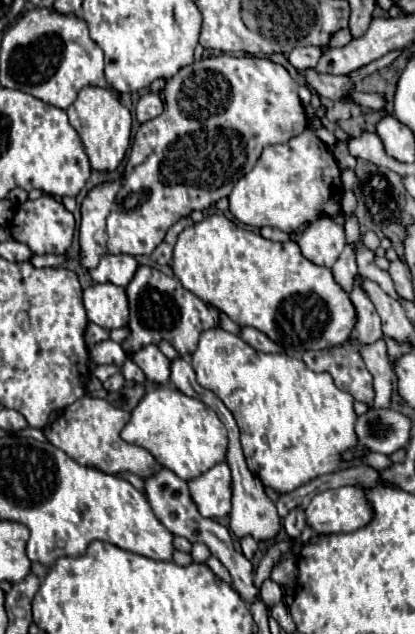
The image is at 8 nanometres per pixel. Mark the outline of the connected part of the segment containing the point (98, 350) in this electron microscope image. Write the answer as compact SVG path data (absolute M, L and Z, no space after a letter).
M104 340L104 342L98 342L92 350L90 350L90 356L96 364L114 364L114 366L122 366L128 358L128 354L122 350L120 344L112 342L112 340Z

